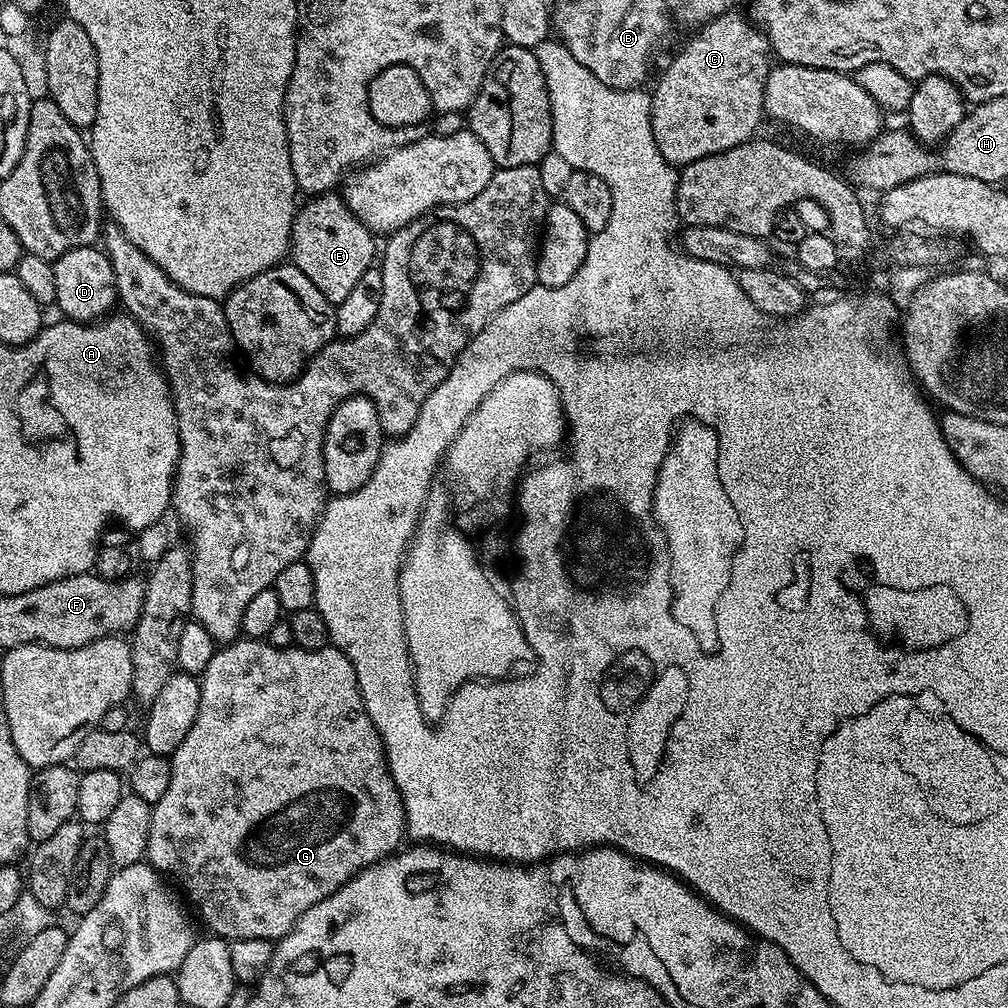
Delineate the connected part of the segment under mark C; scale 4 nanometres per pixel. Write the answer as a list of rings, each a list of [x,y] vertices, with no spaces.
[[[729,10],[707,21],[701,27],[704,29],[669,62],[656,89],[651,89],[654,142],[658,142],[662,158],[666,158],[670,165],[683,166],[698,162],[698,158],[744,144],[757,135],[756,127],[760,119],[765,119],[764,91],[770,71],[768,40],[747,15],[739,16],[738,13]]]

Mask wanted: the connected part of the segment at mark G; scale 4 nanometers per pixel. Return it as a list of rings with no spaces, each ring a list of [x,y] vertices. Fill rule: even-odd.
[[[237,638],[217,647],[214,658],[210,658],[210,666],[206,666],[199,682],[198,718],[194,718],[190,734],[182,738],[182,746],[171,754],[172,773],[166,794],[162,794],[162,798],[152,805],[146,860],[157,872],[167,874],[181,889],[184,887],[188,891],[187,899],[196,903],[209,933],[229,942],[242,938],[266,938],[275,942],[296,925],[298,918],[302,918],[310,906],[318,906],[322,898],[334,894],[334,890],[353,880],[362,869],[386,859],[401,847],[400,839],[403,841],[406,836],[404,803],[390,774],[382,738],[374,722],[370,722],[370,714],[366,714],[354,666],[340,648],[275,648],[264,640]]]

